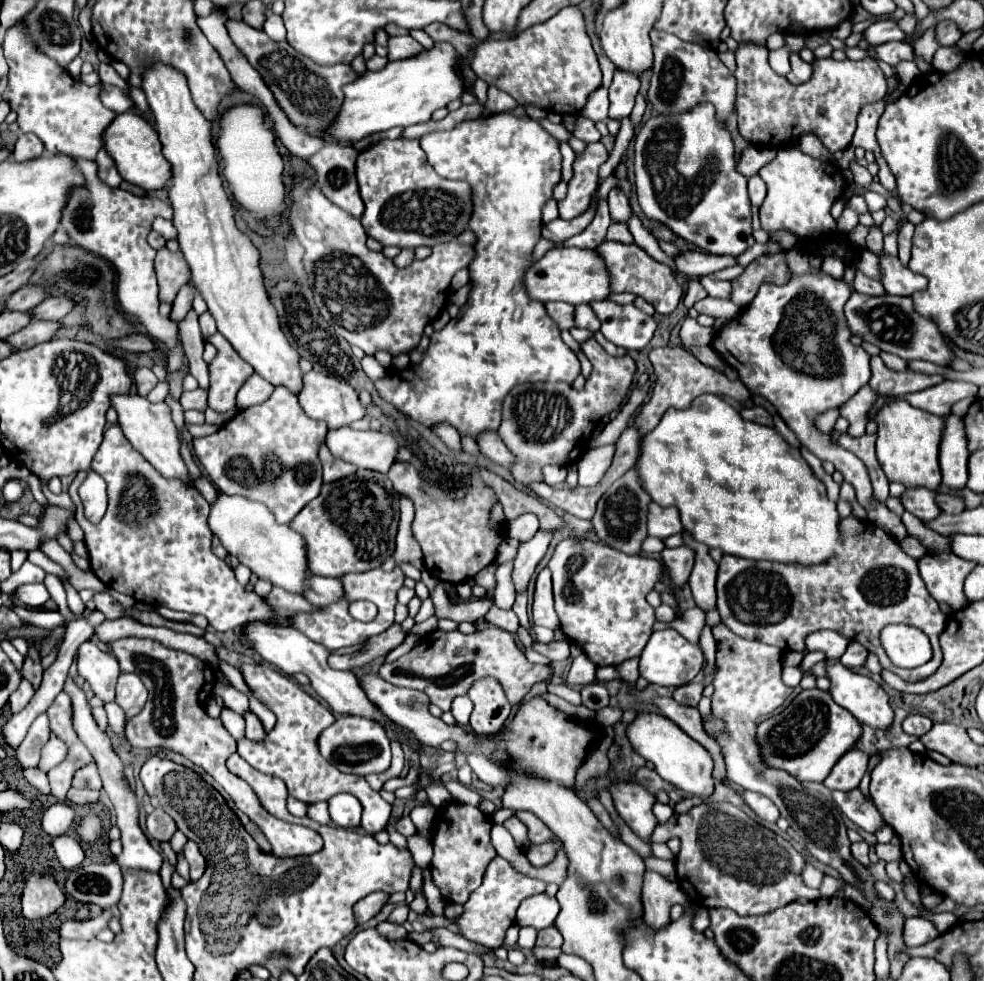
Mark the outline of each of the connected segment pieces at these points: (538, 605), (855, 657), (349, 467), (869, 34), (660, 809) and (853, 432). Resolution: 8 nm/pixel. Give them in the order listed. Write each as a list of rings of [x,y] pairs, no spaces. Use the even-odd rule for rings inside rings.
[[[543,568],[537,576],[535,602],[533,602],[533,622],[537,626],[547,626],[551,630],[559,628],[559,618],[553,608],[553,592],[551,592],[551,572]]]
[[[851,642],[845,650],[845,654],[841,656],[841,662],[847,666],[847,668],[855,668],[855,666],[861,666],[867,658],[867,650],[859,644],[859,642]]]
[[[321,442],[321,446],[319,446],[319,460],[323,464],[323,482],[335,482],[339,478],[349,476],[351,472],[357,472],[357,466],[331,456],[325,442]]]
[[[875,22],[871,24],[865,32],[863,32],[863,38],[873,44],[873,46],[879,46],[879,44],[885,44],[885,42],[891,42],[891,40],[905,40],[905,32],[895,24],[895,22]]]
[[[657,801],[653,806],[653,813],[655,814],[655,817],[660,824],[667,822],[674,812],[668,804],[662,804]]]
[[[865,386],[863,390],[859,390],[847,404],[843,404],[841,416],[845,416],[849,420],[849,428],[847,433],[852,437],[860,437],[866,432],[867,412],[871,410],[871,404],[877,400],[877,396],[871,392],[869,386]]]

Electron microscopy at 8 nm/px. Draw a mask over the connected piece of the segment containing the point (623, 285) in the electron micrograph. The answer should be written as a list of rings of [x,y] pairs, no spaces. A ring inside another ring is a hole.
[[[603,242],[597,248],[597,252],[603,256],[603,260],[607,264],[607,270],[611,274],[613,292],[633,292],[635,296],[641,296],[643,300],[647,300],[659,314],[671,314],[677,308],[677,304],[681,302],[683,288],[677,284],[669,266],[655,262],[637,244]]]

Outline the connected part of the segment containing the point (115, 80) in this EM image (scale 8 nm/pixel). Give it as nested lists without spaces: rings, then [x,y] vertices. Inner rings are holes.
[[[101,64],[97,72],[99,72],[99,78],[101,78],[103,84],[113,84],[113,86],[123,88],[123,82],[125,82],[125,80],[115,72],[115,68],[113,68],[111,64]]]

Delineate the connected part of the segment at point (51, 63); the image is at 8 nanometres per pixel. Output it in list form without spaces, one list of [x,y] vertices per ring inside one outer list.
[[[17,22],[15,26],[7,28],[3,48],[5,48],[7,64],[9,64],[9,74],[7,74],[9,84],[7,84],[7,90],[3,92],[3,100],[9,102],[13,112],[17,112],[17,116],[19,116],[17,122],[19,122],[21,132],[35,132],[43,140],[45,150],[51,154],[67,154],[73,158],[95,160],[99,148],[103,146],[103,132],[107,130],[107,126],[117,116],[115,112],[111,112],[109,108],[105,108],[101,104],[99,94],[103,90],[103,84],[99,82],[93,88],[89,88],[85,84],[77,84],[75,78],[71,78],[63,68],[59,68],[59,64],[55,64],[55,60],[51,60],[49,56],[43,56],[31,44],[31,38],[27,36],[23,22]]]

